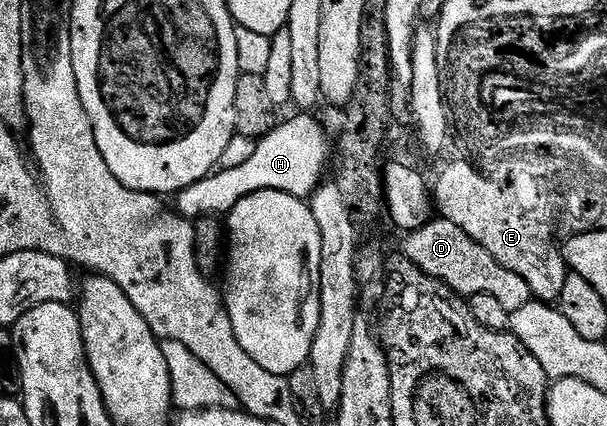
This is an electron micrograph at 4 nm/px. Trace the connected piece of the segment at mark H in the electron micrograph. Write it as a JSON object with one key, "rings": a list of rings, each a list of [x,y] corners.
{"rings":[[[306,112],[297,113],[286,122],[277,123],[275,129],[257,141],[254,155],[236,168],[219,169],[200,181],[187,186],[175,197],[175,209],[181,217],[199,220],[203,217],[222,216],[234,204],[256,191],[286,192],[295,198],[309,199],[323,178],[326,164],[330,162],[332,148],[319,122]]]}

